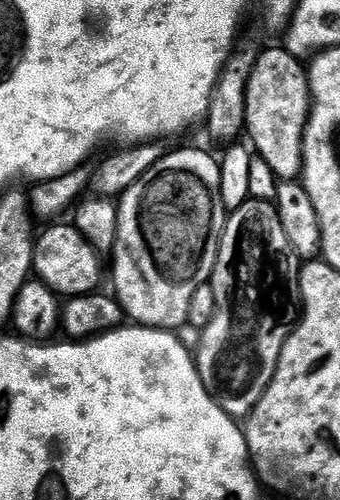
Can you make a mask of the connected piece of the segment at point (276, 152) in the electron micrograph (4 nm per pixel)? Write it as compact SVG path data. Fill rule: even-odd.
M283 47L265 48L245 91L247 136L252 136L251 144L259 160L270 163L270 171L280 181L299 178L304 167L304 132L312 111L312 94L309 70L300 65L301 58L290 55Z

